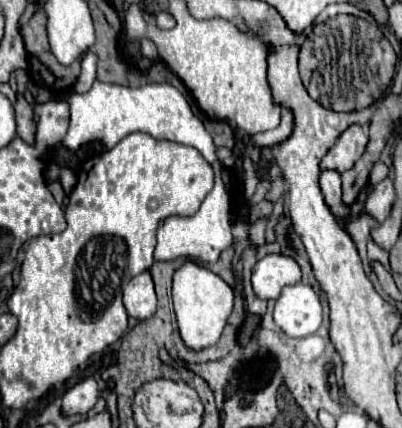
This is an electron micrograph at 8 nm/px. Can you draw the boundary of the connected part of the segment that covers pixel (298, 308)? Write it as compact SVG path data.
M309 284L285 286L273 310L275 324L291 338L315 334L323 320L319 294Z

